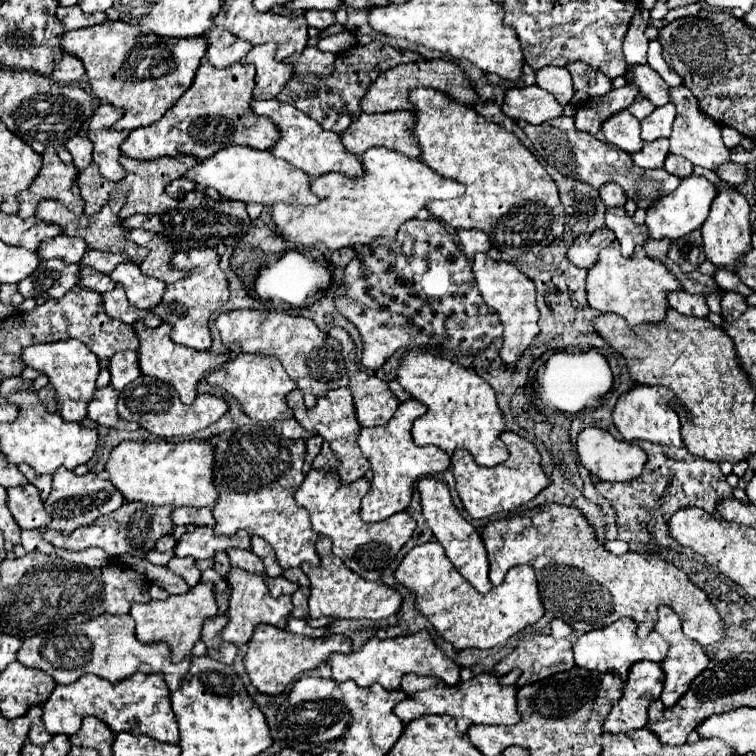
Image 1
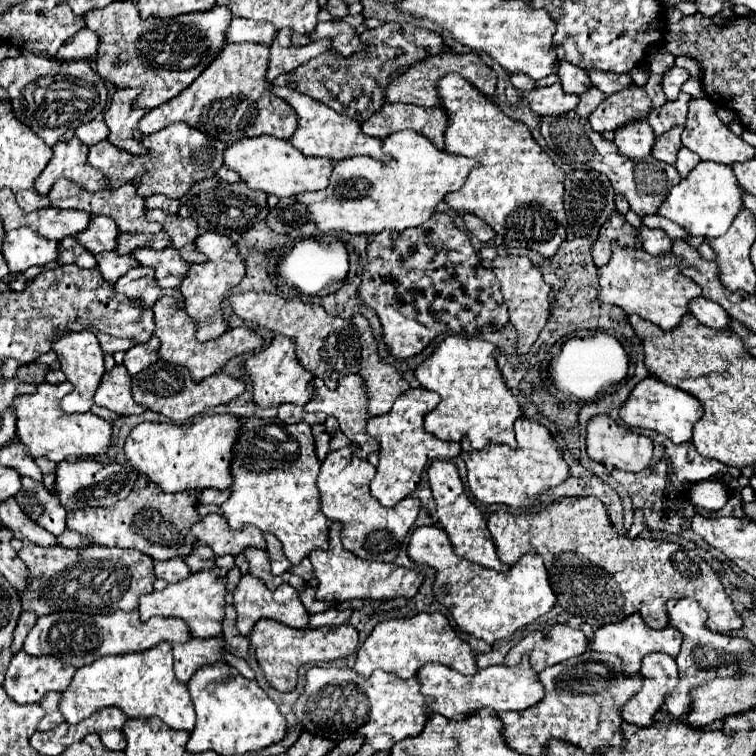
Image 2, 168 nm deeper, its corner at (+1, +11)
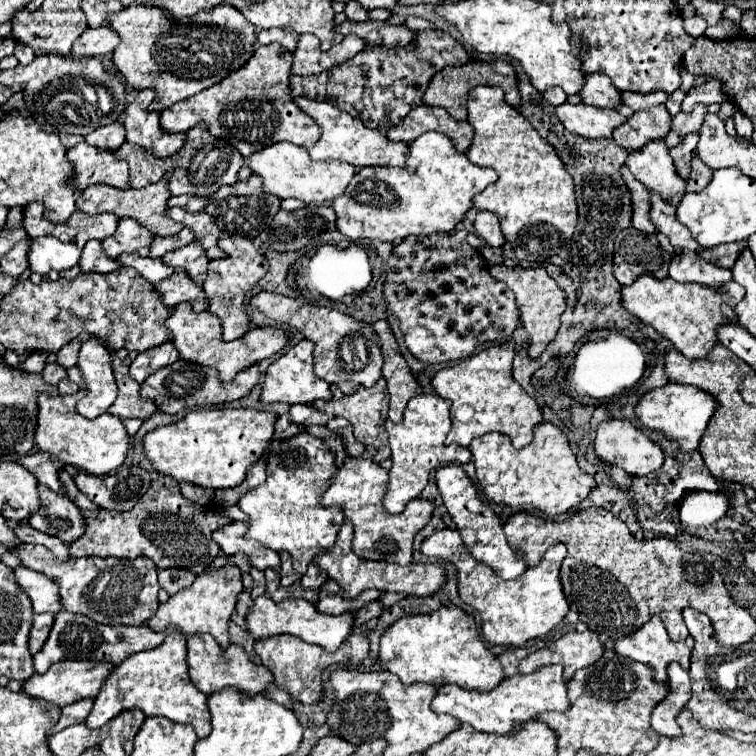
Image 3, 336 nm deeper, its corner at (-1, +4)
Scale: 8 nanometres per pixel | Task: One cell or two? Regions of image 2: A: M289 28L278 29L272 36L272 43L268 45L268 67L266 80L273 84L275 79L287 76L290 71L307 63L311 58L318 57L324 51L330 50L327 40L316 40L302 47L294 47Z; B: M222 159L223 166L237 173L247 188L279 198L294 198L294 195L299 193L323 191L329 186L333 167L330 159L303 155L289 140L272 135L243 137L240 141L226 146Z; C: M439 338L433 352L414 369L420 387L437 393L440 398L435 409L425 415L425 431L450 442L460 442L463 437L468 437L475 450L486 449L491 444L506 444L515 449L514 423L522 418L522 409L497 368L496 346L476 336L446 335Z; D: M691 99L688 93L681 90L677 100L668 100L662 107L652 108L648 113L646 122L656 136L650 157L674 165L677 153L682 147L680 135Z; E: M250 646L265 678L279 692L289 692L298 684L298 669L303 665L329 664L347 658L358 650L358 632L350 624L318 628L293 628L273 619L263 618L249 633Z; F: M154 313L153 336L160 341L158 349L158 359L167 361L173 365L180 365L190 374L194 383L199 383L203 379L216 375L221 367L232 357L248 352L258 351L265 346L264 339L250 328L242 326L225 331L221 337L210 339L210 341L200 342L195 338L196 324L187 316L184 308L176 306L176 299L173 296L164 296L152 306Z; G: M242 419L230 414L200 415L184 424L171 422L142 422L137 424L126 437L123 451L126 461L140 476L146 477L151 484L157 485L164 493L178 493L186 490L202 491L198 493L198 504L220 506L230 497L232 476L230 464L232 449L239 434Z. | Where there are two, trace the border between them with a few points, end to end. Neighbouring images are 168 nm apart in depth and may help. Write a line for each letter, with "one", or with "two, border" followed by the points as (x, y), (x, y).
A: one
B: one
C: one
D: two, border (683, 126), (671, 126), (656, 136)
E: one
F: one
G: two, border (229, 489), (204, 488), (202, 490)

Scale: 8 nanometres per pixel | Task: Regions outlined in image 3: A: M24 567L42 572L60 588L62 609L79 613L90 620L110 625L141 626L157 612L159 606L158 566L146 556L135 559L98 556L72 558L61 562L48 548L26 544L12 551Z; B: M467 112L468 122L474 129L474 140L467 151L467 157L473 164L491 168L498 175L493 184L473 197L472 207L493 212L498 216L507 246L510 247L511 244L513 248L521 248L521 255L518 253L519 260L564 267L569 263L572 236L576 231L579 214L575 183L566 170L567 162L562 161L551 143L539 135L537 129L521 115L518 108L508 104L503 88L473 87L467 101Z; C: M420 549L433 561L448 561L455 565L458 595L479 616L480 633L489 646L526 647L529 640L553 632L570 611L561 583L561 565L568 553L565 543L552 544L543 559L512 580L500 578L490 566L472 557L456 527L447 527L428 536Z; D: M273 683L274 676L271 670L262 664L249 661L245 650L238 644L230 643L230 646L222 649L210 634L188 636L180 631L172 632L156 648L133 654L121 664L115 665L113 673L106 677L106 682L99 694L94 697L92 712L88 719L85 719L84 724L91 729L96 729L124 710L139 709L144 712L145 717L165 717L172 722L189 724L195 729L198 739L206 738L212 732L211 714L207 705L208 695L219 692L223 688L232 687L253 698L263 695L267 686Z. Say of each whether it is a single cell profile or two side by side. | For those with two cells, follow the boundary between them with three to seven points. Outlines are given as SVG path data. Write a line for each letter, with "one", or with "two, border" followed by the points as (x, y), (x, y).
A: one
B: one
C: one
D: two, border (185, 635), (186, 662), (190, 680), (207, 695)

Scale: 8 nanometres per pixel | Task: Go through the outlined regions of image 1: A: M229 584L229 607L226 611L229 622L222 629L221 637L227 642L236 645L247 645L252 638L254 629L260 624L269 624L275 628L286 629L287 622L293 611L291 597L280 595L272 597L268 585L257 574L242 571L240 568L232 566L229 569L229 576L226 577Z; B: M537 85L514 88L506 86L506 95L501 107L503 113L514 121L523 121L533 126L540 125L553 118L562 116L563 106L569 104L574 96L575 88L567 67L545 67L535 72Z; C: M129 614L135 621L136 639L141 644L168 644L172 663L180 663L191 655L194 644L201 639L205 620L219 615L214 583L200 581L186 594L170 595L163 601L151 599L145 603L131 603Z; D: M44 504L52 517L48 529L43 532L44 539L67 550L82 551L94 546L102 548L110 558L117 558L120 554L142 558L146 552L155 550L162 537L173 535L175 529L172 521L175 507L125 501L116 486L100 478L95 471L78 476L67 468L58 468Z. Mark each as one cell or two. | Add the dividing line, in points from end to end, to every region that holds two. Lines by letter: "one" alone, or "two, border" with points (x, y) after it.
A: one
B: two, border (537, 85), (546, 89), (562, 107)
C: one
D: two, border (125, 501), (111, 514), (78, 526), (68, 534), (53, 529), (47, 530)

